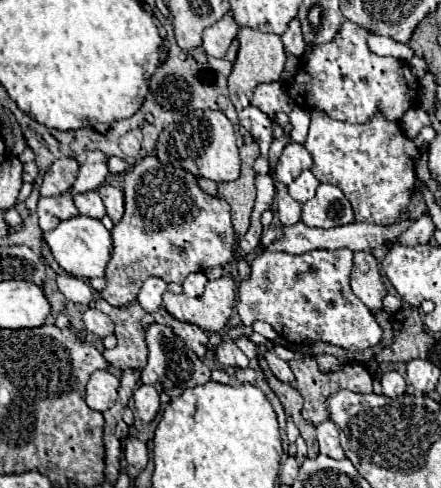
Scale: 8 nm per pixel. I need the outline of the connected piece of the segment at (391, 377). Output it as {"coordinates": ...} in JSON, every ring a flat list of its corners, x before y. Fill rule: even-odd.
{"coordinates":[[386,372,382,376,382,388,384,388,384,396,398,398,406,392,406,382,398,372]]}

